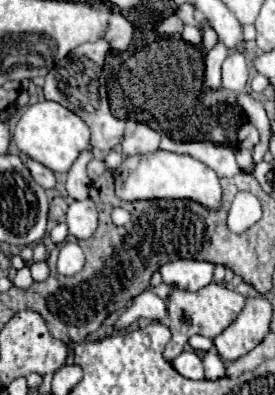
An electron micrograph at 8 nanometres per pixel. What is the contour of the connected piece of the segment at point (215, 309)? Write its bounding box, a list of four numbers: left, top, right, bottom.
[164,282,246,362]

